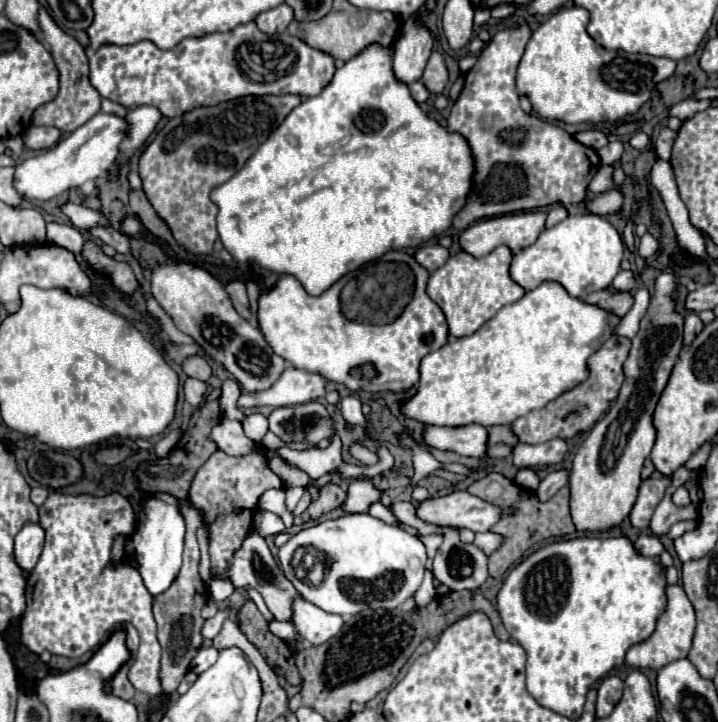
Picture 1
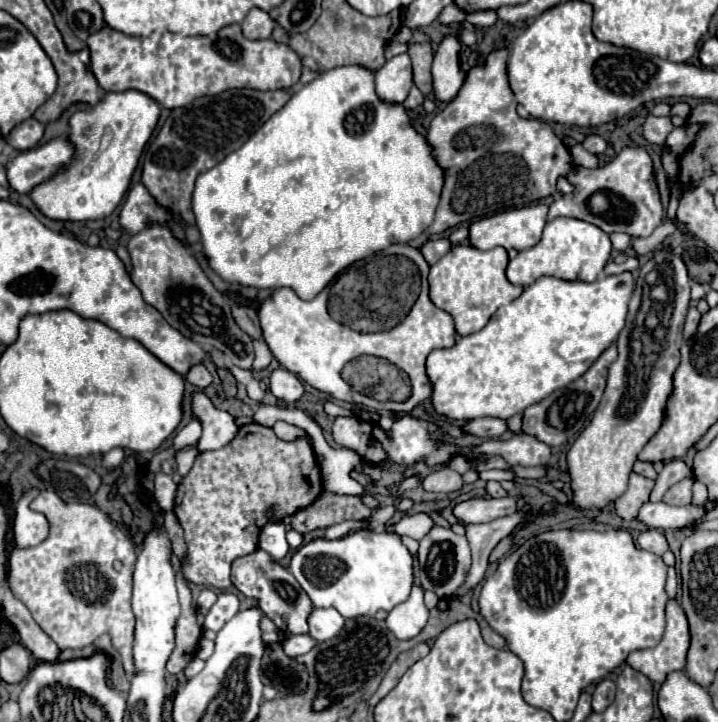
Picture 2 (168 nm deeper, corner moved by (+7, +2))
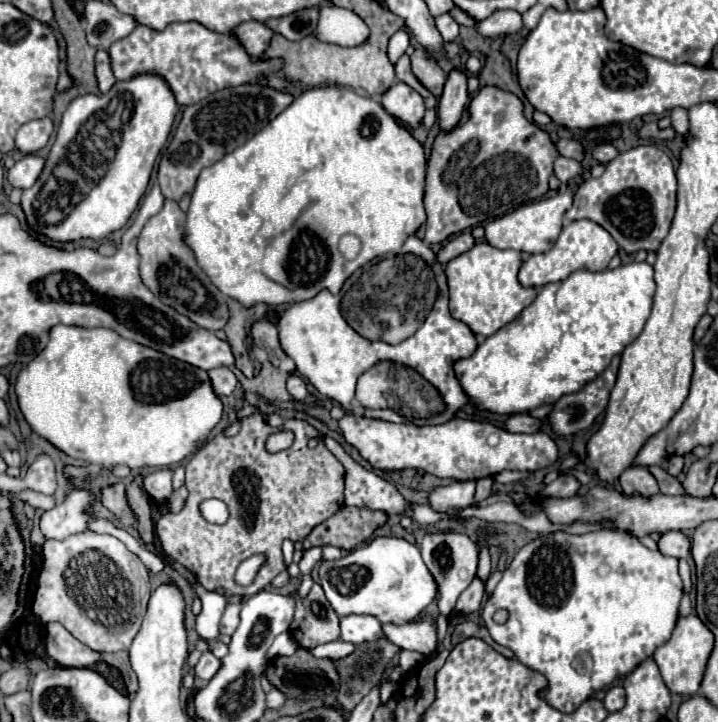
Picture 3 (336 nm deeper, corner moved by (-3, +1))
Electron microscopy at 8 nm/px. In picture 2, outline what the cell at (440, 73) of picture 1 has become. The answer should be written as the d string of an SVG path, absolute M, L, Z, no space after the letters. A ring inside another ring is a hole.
M429 42L409 44L407 52L413 60L413 82L425 96L429 96L433 92L433 82L431 82L433 50L431 50L431 44Z

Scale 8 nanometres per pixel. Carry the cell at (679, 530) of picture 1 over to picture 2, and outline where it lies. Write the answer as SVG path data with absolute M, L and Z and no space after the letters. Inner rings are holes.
M631 474L629 478L629 486L627 486L627 492L615 502L615 508L617 508L617 514L631 522L637 518L639 514L639 508L649 500L649 494L653 490L653 480L645 478L645 476L639 476L639 474Z

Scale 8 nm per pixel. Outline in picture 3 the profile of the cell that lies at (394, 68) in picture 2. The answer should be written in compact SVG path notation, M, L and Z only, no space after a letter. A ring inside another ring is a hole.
M397 83L393 85L385 95L383 95L383 107L387 113L391 113L399 123L409 125L413 129L417 129L423 121L423 97L413 91L409 85L405 83Z

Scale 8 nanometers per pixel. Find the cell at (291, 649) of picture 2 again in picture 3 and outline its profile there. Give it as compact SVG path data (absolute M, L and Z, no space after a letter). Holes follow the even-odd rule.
M333 641L333 643L325 643L325 645L317 645L315 649L311 649L311 653L315 657L329 657L329 659L343 659L349 657L351 653L355 653L357 647L347 643L347 641Z

